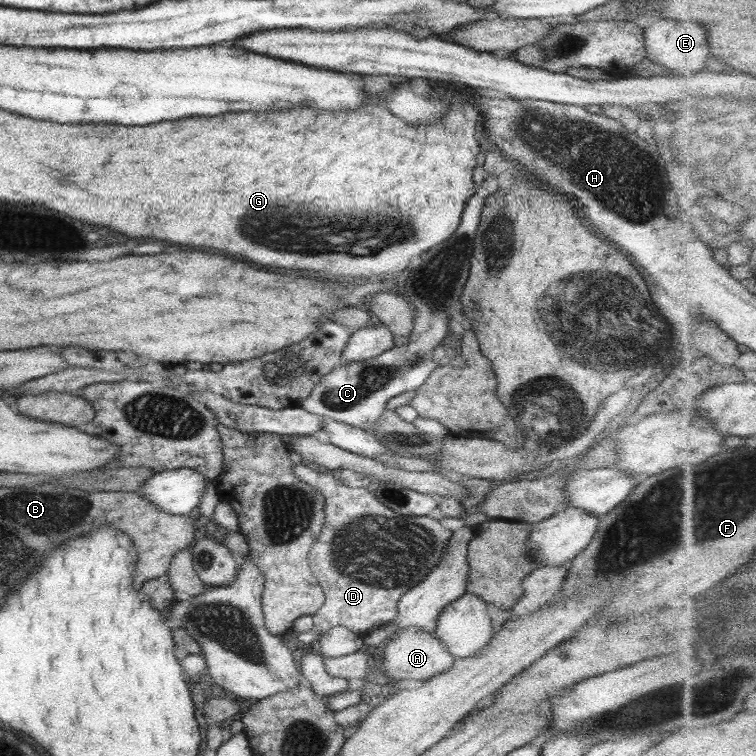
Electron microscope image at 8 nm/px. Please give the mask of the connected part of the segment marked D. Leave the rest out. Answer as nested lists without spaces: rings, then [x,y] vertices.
[[[307,464],[293,465],[293,474],[319,491],[323,497],[323,526],[316,542],[307,552],[311,574],[324,594],[323,604],[312,615],[312,631],[322,634],[329,628],[345,626],[349,632],[359,634],[390,622],[397,615],[397,603],[401,594],[417,586],[417,582],[421,582],[425,574],[433,570],[433,566],[437,566],[451,531],[441,527],[437,520],[427,516],[402,515],[393,512],[389,507],[383,506],[370,489],[345,486],[330,473],[322,470],[313,471],[307,467]]]

